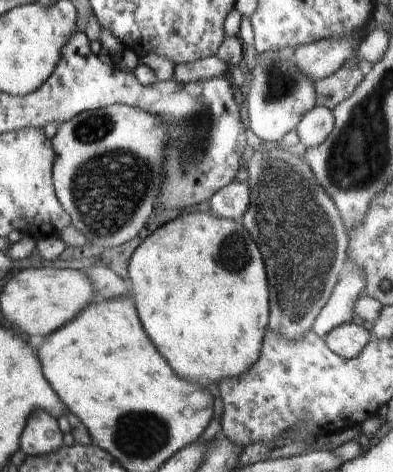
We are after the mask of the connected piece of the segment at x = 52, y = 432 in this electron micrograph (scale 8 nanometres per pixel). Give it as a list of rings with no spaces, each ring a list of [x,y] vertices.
[[[39,409],[32,413],[26,421],[20,448],[27,456],[48,455],[63,446],[63,432],[58,426],[57,419],[50,417],[50,413]]]

